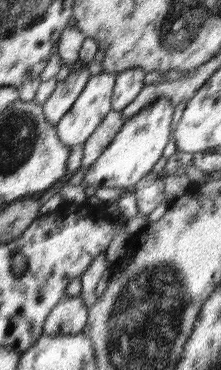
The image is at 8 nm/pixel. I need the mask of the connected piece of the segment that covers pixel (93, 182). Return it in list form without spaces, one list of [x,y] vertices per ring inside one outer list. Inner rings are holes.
[[[162,97],[152,105],[142,109],[132,119],[126,120],[122,129],[109,145],[102,151],[99,158],[86,170],[81,182],[82,188],[125,188],[130,190],[144,176],[148,175],[154,165],[162,158],[164,146],[170,142],[172,115],[174,107],[170,98]]]

